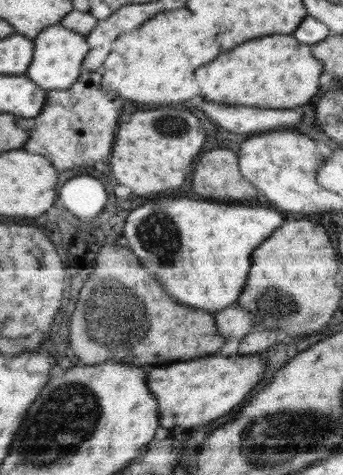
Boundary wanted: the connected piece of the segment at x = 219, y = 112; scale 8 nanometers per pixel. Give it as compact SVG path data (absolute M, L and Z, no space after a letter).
M192 98L192 104L204 110L212 120L230 132L268 132L276 128L294 128L302 122L302 110L268 110L268 108L246 108L246 106L220 106L204 102L204 98Z

